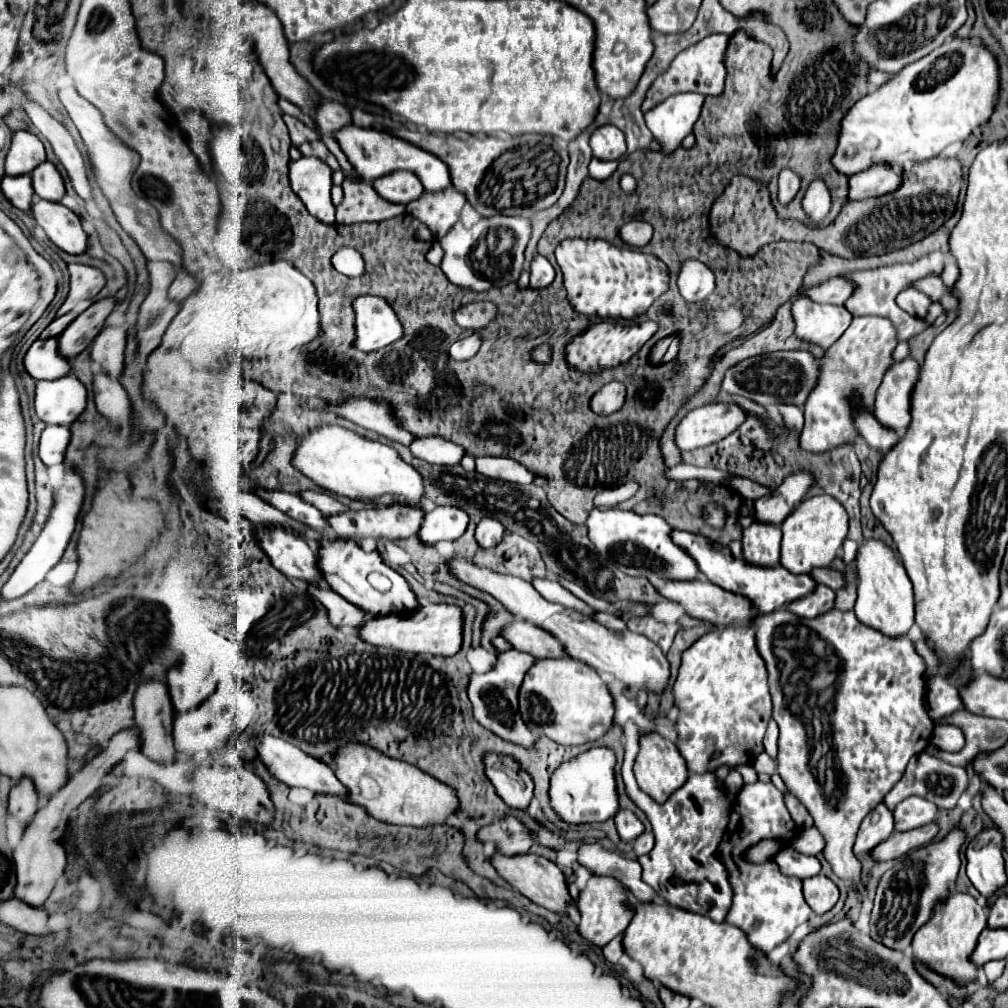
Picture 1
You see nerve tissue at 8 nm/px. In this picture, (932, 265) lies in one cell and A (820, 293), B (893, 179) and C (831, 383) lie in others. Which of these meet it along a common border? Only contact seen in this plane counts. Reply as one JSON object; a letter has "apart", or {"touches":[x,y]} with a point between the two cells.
{"A":{"touches":[853,287]},"B":"apart","C":{"touches":[886,319]}}

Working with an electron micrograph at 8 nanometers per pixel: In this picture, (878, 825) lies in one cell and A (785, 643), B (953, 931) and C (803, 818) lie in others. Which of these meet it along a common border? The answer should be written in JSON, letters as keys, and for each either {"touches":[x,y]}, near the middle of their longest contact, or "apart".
{"A":{"touches":[859,827]},"B":"apart","C":"apart"}

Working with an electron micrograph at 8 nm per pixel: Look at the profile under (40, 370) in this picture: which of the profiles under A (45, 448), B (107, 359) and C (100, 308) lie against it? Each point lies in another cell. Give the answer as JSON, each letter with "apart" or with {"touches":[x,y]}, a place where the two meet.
{"A":"apart","B":"apart","C":{"touches":[58,351]}}

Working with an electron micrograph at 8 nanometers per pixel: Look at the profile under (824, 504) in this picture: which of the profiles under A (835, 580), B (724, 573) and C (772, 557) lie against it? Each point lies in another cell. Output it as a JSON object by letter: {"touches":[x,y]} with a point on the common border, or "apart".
{"A":{"touches":[817,567]},"B":{"touches":[792,572]},"C":{"touches":[779,543]}}

